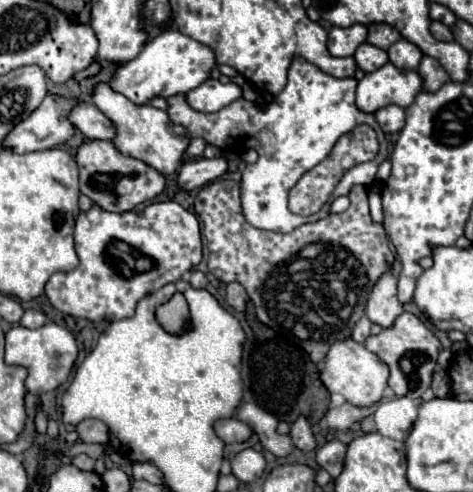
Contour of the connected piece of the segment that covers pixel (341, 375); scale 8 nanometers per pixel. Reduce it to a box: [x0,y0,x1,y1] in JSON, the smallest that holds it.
[320,339,388,407]

